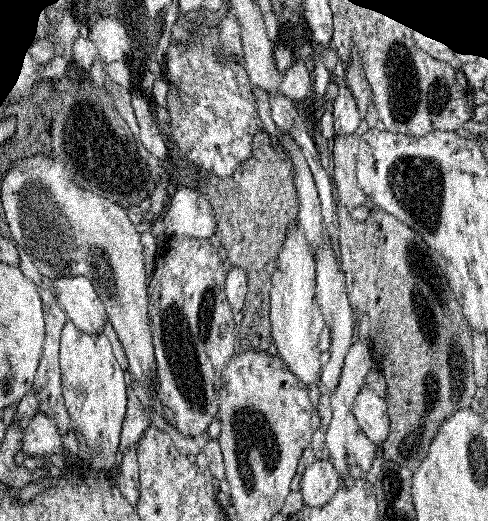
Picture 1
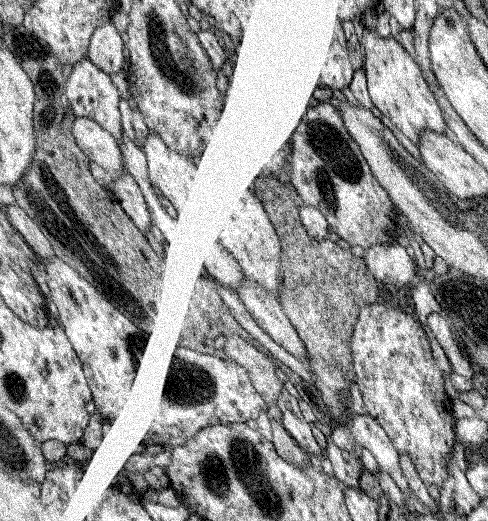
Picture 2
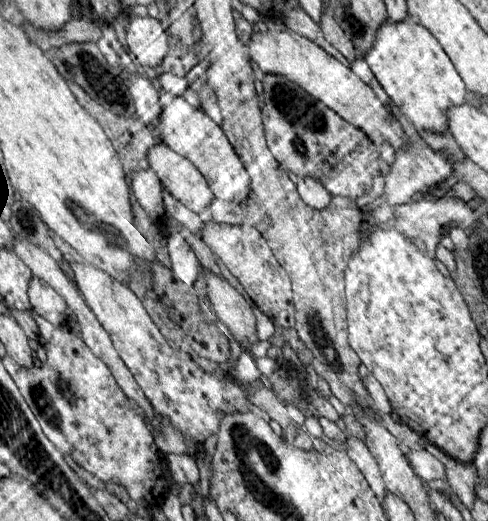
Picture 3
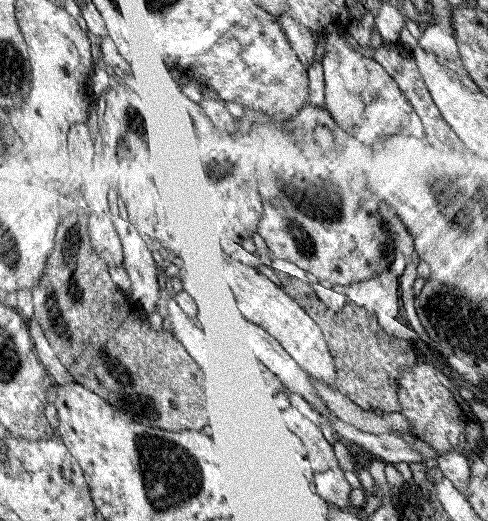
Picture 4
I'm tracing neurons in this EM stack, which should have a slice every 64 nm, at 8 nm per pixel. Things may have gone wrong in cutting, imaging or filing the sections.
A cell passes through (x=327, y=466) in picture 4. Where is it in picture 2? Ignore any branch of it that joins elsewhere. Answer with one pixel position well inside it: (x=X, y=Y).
(x=271, y=389)

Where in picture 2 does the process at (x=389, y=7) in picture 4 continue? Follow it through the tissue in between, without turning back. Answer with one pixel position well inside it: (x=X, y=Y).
(x=403, y=3)

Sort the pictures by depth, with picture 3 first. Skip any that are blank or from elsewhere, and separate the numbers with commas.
3, 2, 1, 4

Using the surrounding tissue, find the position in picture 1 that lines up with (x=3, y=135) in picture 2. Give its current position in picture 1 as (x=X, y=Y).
(x=456, y=451)

